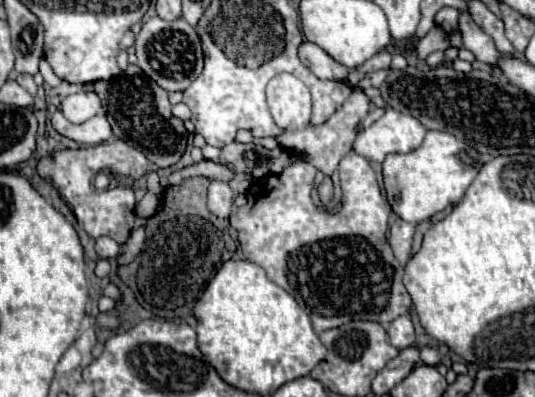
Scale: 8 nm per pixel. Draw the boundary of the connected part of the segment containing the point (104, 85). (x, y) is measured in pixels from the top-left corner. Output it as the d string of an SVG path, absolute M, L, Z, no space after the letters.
M120 74L112 80L96 82L94 90L102 100L102 106L108 114L108 122L116 138L144 152L144 156L158 168L170 168L180 160L180 156L186 150L188 132L184 128L184 122L172 116L168 92L162 90L154 80L150 80L144 74L140 76Z

